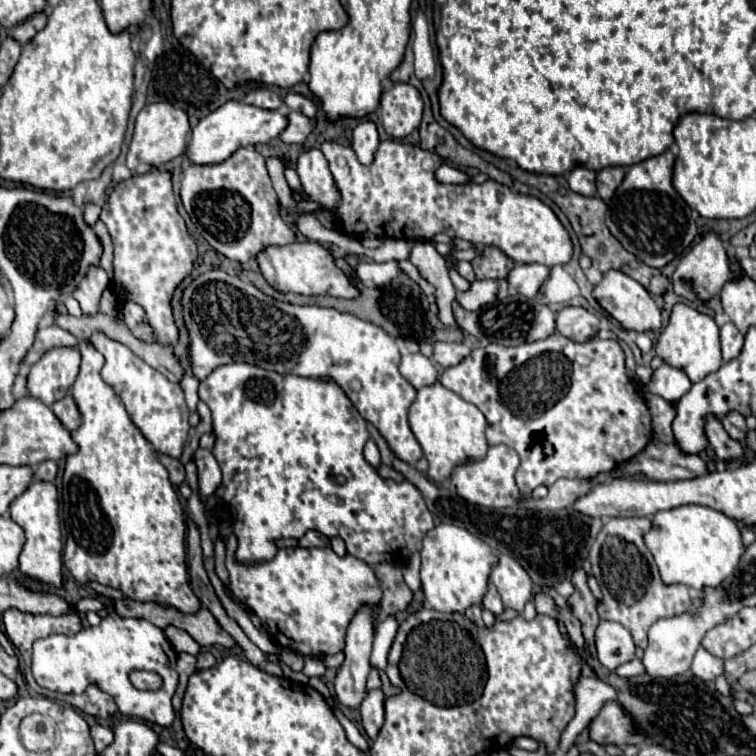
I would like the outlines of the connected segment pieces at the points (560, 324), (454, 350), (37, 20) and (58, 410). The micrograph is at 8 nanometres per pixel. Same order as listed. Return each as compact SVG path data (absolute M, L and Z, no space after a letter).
M568 306L556 314L556 330L570 340L584 342L596 336L600 330L600 320L584 308Z
M436 342L432 358L442 368L450 368L460 364L472 350L464 342Z
M34 14L32 18L28 18L24 24L18 24L16 28L10 30L10 36L18 42L18 44L26 44L28 40L32 40L32 36L36 36L36 32L40 32L40 28L44 28L46 24L46 14Z
M68 394L66 398L54 402L54 404L52 404L52 412L58 416L58 420L60 420L70 432L76 430L76 428L80 426L80 422L82 422L80 410L78 410L78 406L76 406L76 402L74 402L74 398L72 398L70 394Z

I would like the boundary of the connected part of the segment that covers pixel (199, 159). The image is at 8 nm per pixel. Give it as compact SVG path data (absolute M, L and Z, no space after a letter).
M226 102L216 112L204 116L194 128L190 144L186 146L186 156L190 164L220 164L232 156L242 146L248 144L266 144L276 138L286 128L286 116L278 110L262 110L256 106L248 106L242 102Z

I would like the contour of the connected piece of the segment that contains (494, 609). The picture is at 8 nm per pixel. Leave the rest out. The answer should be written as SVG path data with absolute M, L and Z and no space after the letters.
M490 584L490 588L488 588L488 594L484 596L484 602L482 602L482 606L484 606L486 610L490 610L490 612L492 612L494 616L502 614L504 606L502 606L502 600L500 600L500 594L496 592L496 586L494 586L494 584Z

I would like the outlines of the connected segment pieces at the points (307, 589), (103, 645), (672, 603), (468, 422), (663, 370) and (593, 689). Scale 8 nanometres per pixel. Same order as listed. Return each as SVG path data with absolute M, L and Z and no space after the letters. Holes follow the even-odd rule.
M236 536L226 538L226 568L230 572L230 590L238 600L242 600L246 606L254 610L254 614L260 618L262 628L270 634L272 640L280 648L294 650L302 656L324 656L324 654L338 654L344 648L346 628L356 614L356 608L360 604L380 604L382 600L382 588L380 580L376 578L374 570L346 554L338 556L332 548L280 548L272 560L256 562L254 564L242 564L236 560L236 548L238 540Z
M110 612L98 626L88 626L82 628L74 636L64 636L64 634L52 634L46 638L40 638L34 642L34 656L32 656L32 674L38 682L38 686L48 688L52 692L60 694L82 694L88 684L96 684L100 690L110 694L122 714L128 716L138 716L148 722L156 722L160 726L170 726L174 720L174 710L172 710L172 696L178 686L178 672L176 672L176 652L172 650L170 642L166 640L164 632L156 628L154 624L146 620L132 620L132 618L120 618L114 612ZM134 668L144 668L144 670L154 670L162 676L164 684L156 692L142 692L136 690L130 682L130 672Z
M610 518L600 534L596 536L592 548L590 548L590 564L592 564L592 574L596 576L598 580L598 586L604 594L604 602L598 604L598 614L600 618L606 618L606 620L614 620L614 622L620 622L626 630L632 632L632 638L636 642L636 646L640 648L646 648L646 634L648 634L648 628L660 620L660 618L668 618L668 616L676 616L676 614L682 614L690 608L690 594L688 594L688 586L684 584L664 584L660 580L660 574L658 574L658 566L652 558L652 554L648 552L646 544L644 544L644 534L652 528L650 520L648 518ZM616 538L632 544L632 546L616 546ZM632 548L638 550L638 554L632 554Z
M440 382L418 390L418 396L410 406L408 420L416 440L424 450L424 456L430 462L428 478L432 478L436 484L448 480L458 464L464 464L468 460L482 460L486 456L488 444L484 436L484 414L474 404L460 398L456 392L444 388Z
M662 364L658 370L654 370L652 380L646 384L646 390L662 396L664 400L674 404L690 390L690 386L692 386L692 382L688 380L688 376L682 370Z
M580 676L574 692L576 692L576 714L568 722L568 728L564 728L564 732L560 734L562 752L568 752L568 748L574 744L576 736L600 712L602 704L616 698L616 690L612 686L608 686L606 682L602 682L598 678L588 678L588 676Z

